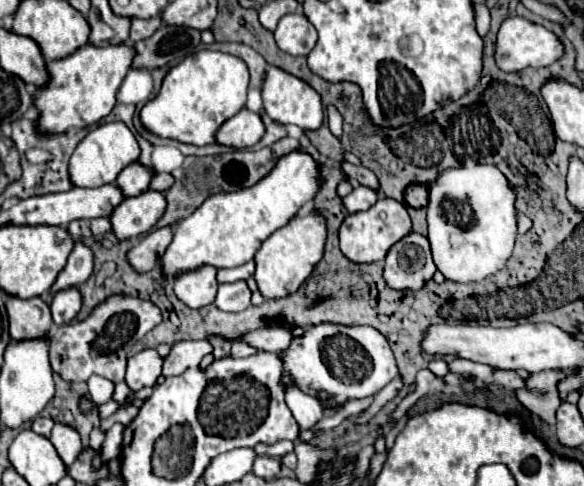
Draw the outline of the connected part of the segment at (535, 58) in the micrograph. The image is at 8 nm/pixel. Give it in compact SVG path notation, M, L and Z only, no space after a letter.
M508 17L500 31L498 31L498 41L496 41L496 63L502 71L520 71L524 67L548 67L554 61L564 57L564 45L558 39L556 33L546 29L544 25L532 23L524 17Z

